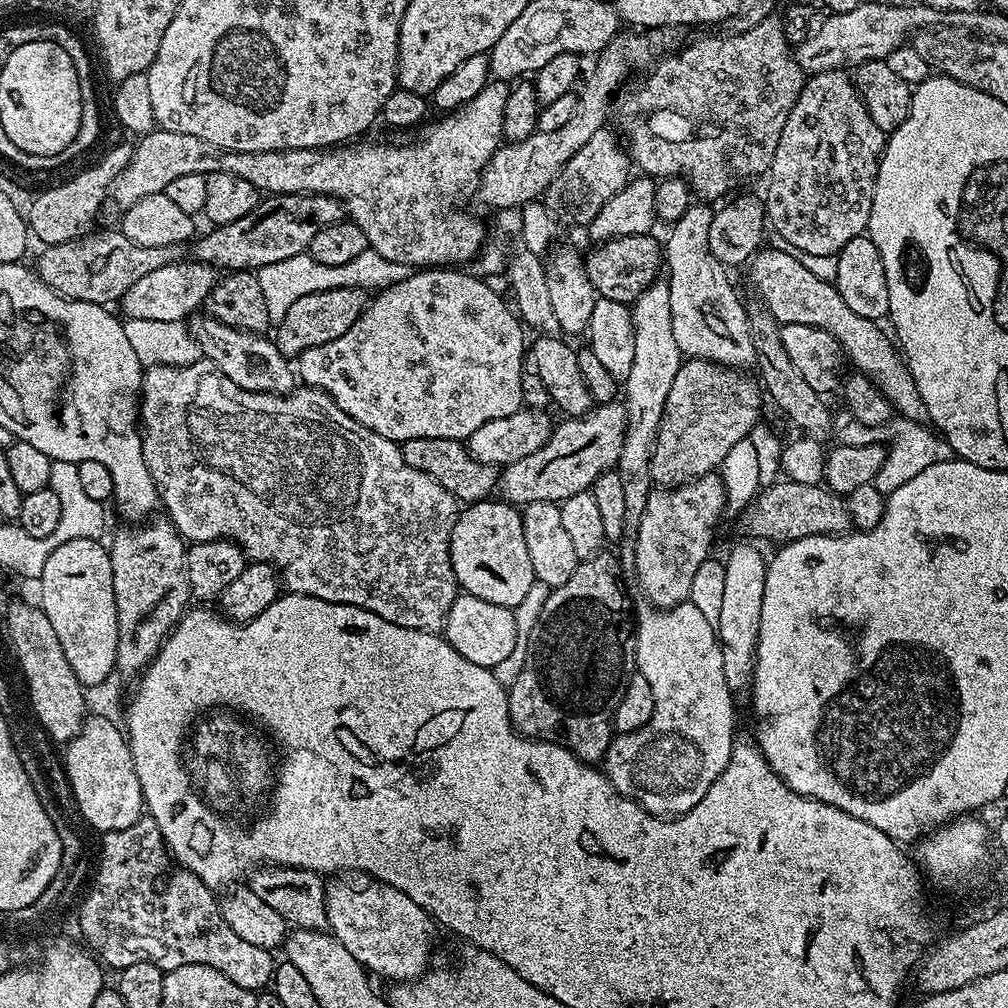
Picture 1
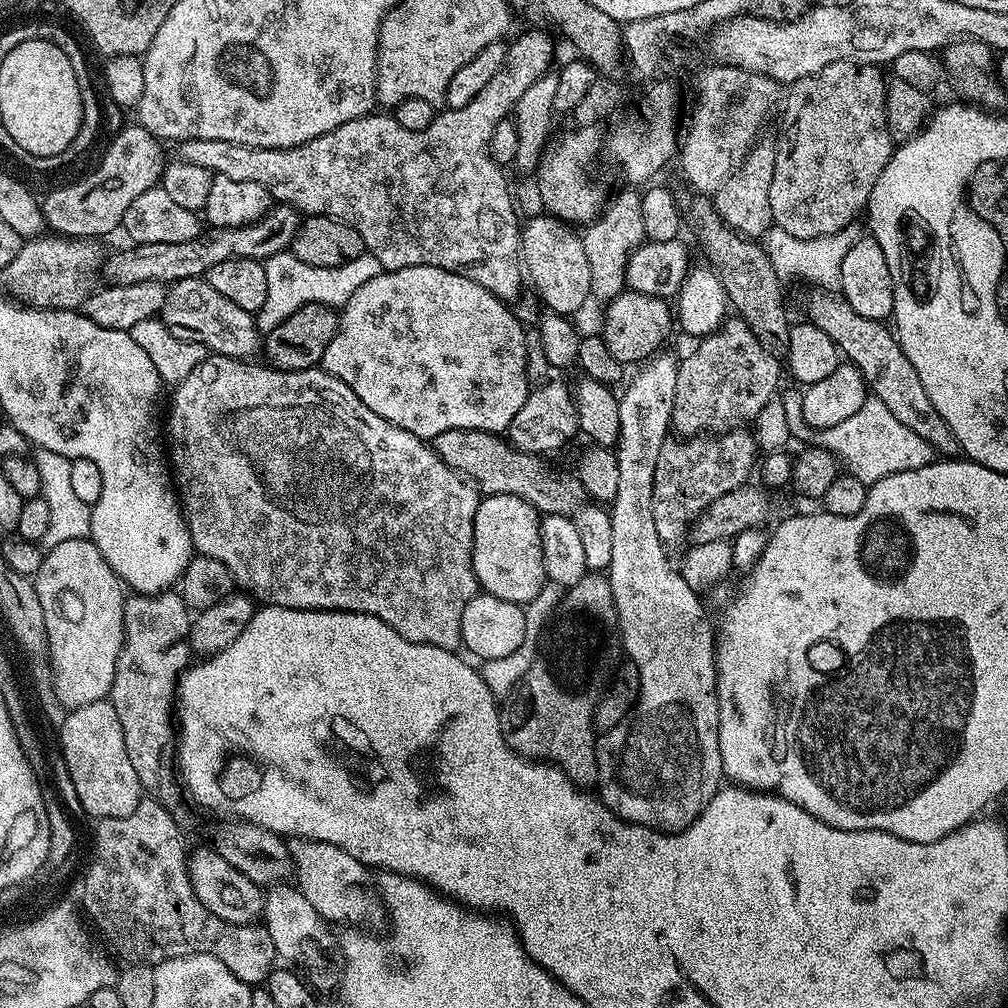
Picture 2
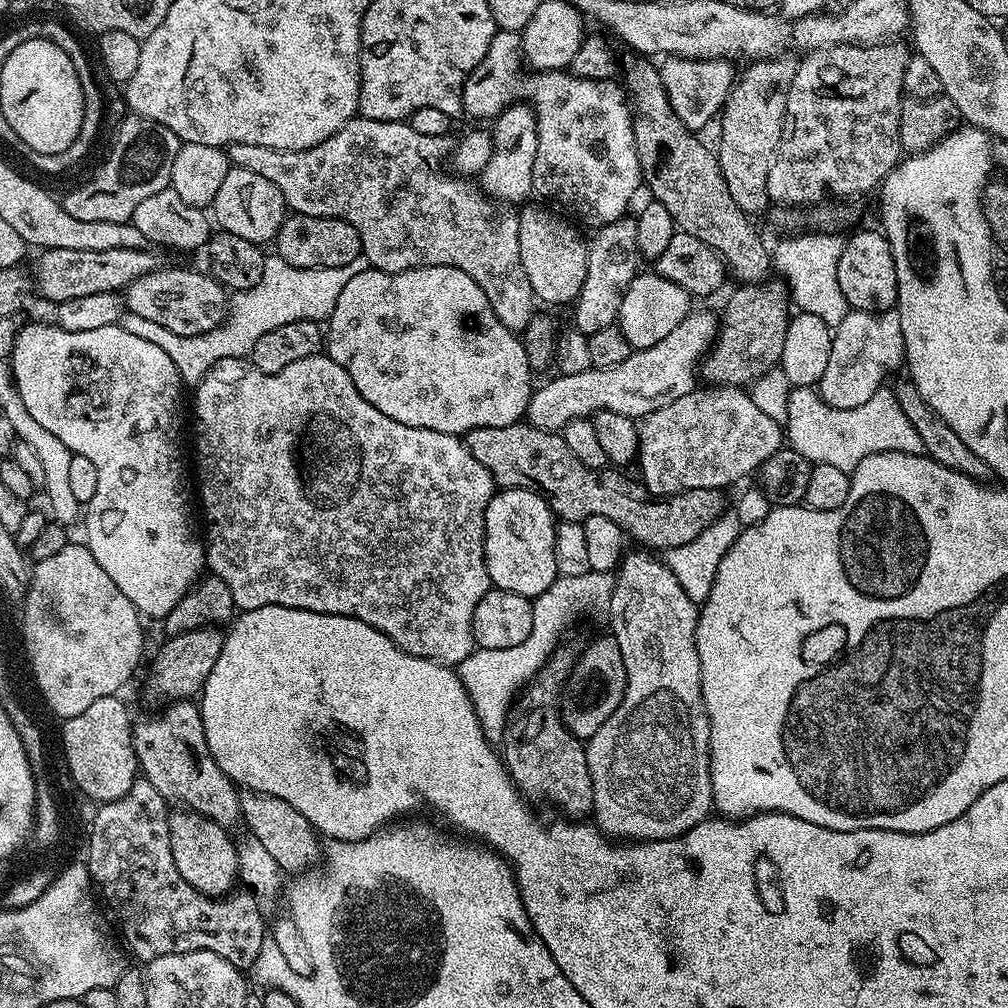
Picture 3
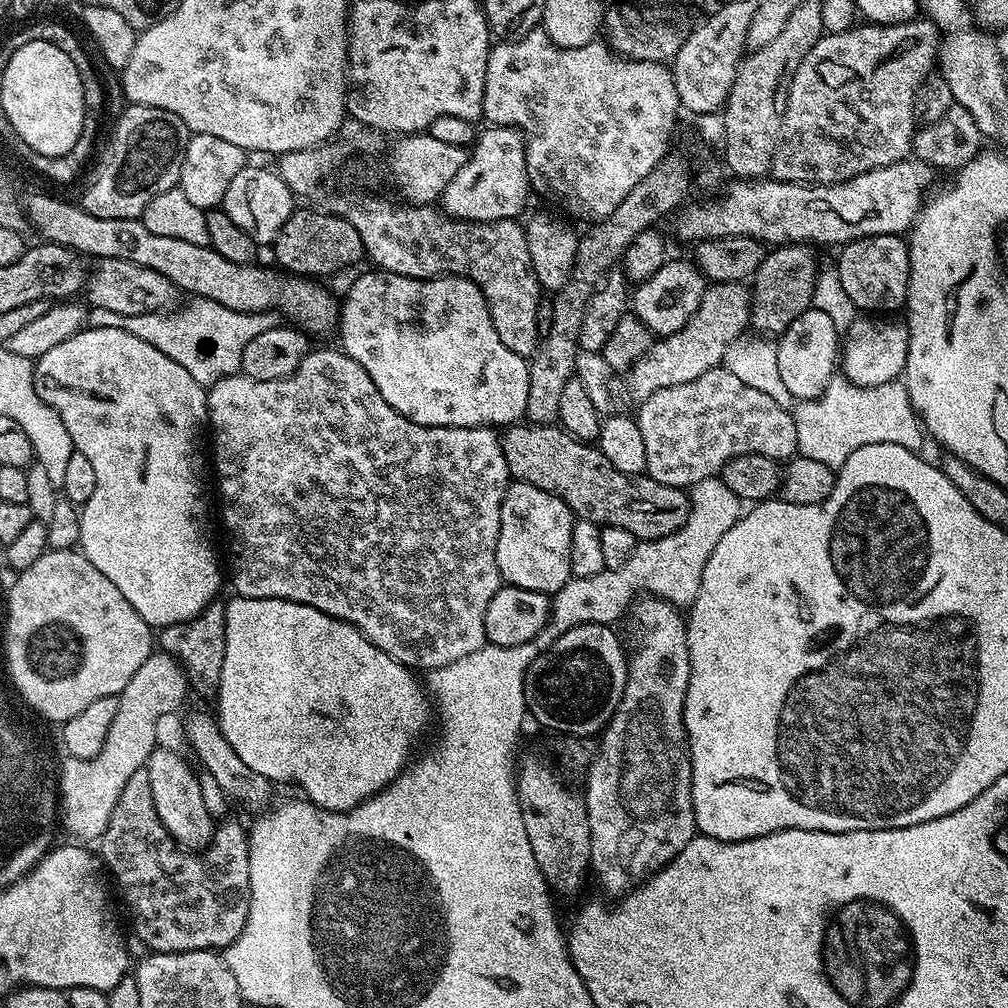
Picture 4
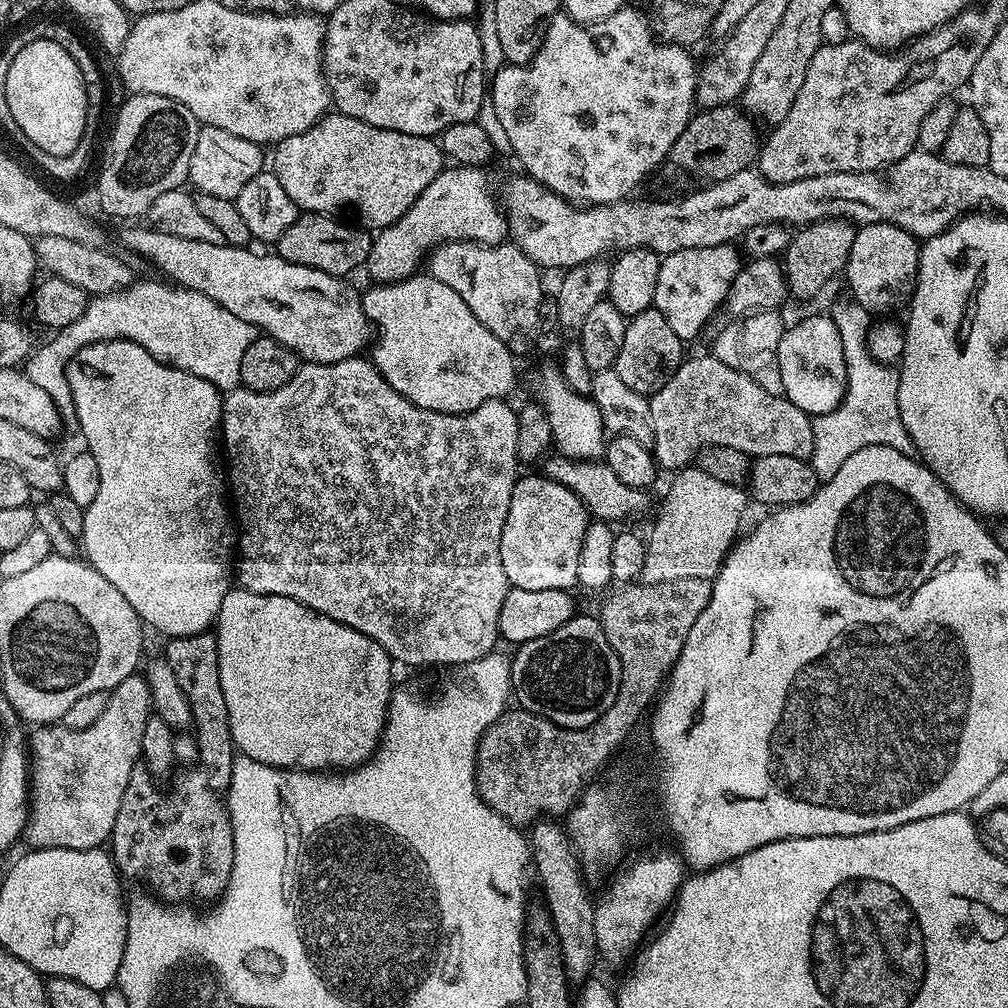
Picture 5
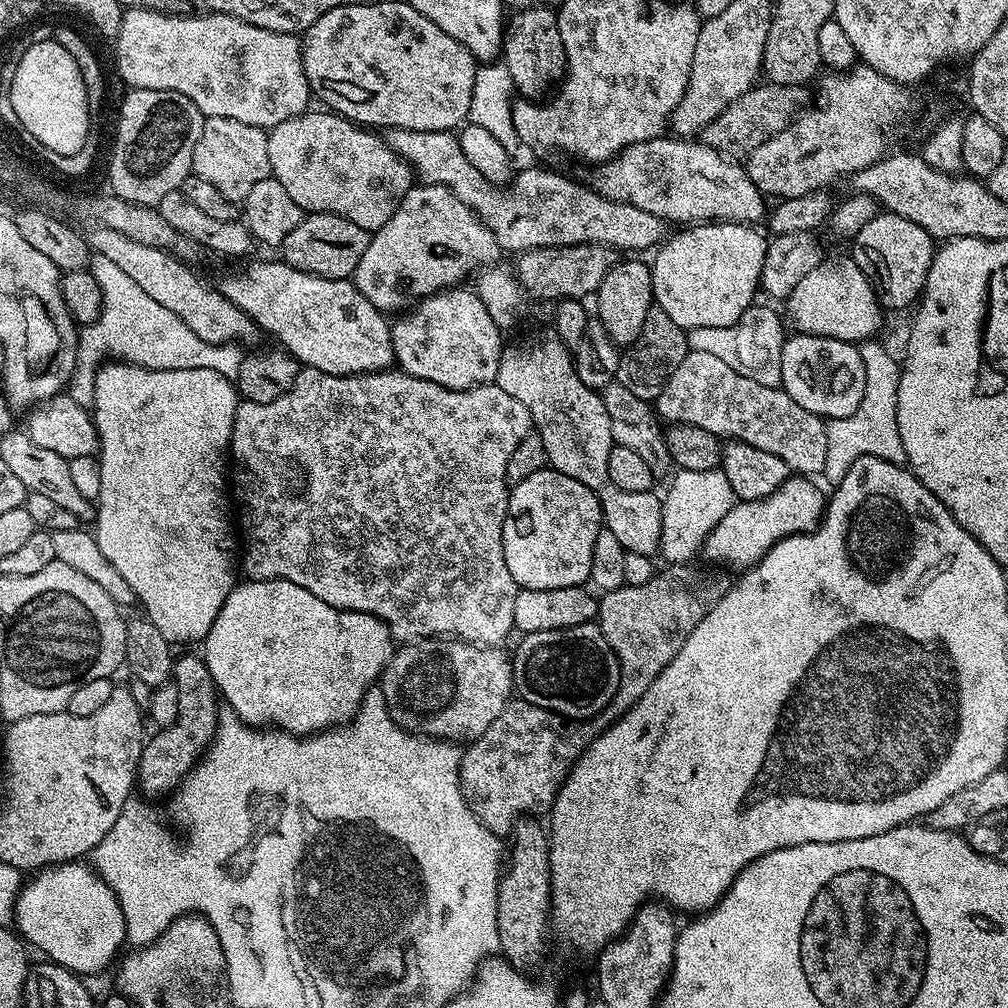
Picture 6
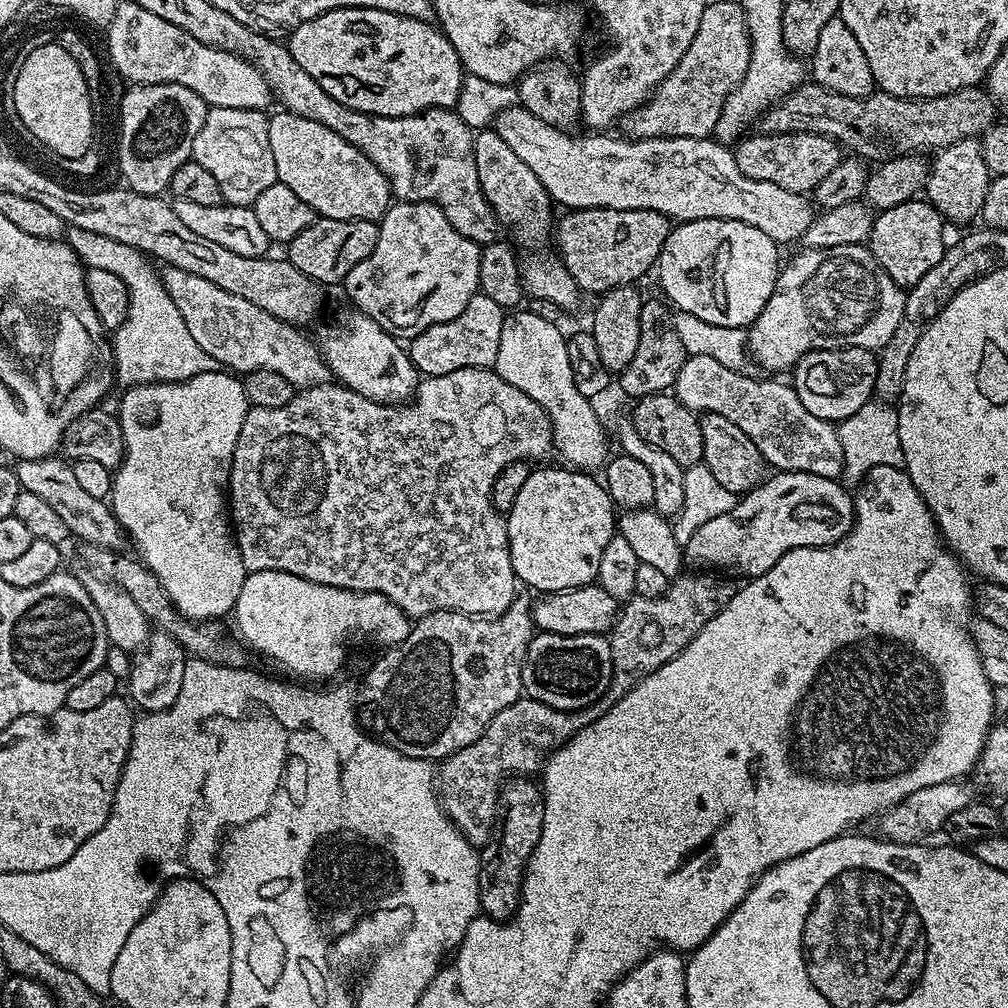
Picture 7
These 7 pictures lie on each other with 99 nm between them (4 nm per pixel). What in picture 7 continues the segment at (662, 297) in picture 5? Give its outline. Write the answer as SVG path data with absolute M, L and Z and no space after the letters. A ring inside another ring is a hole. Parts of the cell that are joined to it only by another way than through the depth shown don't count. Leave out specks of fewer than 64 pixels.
M722 218L685 220L673 227L660 251L660 288L676 312L694 314L710 326L747 329L774 294L778 246L762 230Z

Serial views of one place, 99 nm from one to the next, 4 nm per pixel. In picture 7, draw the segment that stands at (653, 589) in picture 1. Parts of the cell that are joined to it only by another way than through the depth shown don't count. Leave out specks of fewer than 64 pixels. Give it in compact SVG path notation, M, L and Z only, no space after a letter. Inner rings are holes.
M689 356L674 385L674 395L691 412L713 412L730 418L754 446L763 454L773 469L781 472L805 472L822 478L837 479L844 470L844 455L839 431L829 421L818 418L802 406L791 383L780 378L755 380L744 372L735 372L722 362L705 356Z

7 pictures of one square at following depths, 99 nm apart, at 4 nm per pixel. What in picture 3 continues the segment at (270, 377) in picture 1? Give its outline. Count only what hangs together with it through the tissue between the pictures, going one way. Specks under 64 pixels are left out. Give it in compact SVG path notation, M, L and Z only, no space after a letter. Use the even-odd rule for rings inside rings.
M161 266L155 272L142 274L142 278L138 278L123 289L122 304L127 311L138 314L138 318L158 322L158 326L166 326L166 330L174 330L174 334L193 336L214 330L220 324L225 323L226 309L229 307L230 300L226 295L224 285L218 283L207 271L191 272L188 268Z

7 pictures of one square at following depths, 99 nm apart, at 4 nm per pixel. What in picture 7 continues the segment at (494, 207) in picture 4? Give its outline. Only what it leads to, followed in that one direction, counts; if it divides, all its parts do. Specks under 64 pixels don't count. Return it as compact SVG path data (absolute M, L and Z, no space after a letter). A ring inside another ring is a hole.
M402 200L393 203L386 215L378 222L380 233L374 250L342 282L342 289L353 300L355 307L364 312L384 332L388 332L401 342L411 342L430 326L450 322L466 310L470 298L480 292L480 249L470 238L458 234L450 226L450 218L436 204L430 202L410 202Z

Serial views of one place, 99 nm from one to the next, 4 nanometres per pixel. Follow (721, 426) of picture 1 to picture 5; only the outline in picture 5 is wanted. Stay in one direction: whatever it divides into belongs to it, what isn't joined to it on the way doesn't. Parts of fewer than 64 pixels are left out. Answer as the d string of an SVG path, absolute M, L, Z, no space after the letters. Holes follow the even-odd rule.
M819 220L803 225L782 253L789 293L800 300L808 300L827 286L831 276L839 277L850 258L850 246L856 237L856 230L857 225L851 220Z

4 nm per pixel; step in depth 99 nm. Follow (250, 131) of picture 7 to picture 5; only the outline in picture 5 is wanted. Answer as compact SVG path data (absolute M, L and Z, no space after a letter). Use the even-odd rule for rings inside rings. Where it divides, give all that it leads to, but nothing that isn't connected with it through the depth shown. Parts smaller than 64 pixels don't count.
M207 126L201 127L198 142L194 142L194 154L190 154L190 170L187 183L193 184L196 192L214 194L214 198L235 200L236 196L259 172L265 171L266 152L259 144L246 138L238 138L238 134L229 134L226 130L218 130Z

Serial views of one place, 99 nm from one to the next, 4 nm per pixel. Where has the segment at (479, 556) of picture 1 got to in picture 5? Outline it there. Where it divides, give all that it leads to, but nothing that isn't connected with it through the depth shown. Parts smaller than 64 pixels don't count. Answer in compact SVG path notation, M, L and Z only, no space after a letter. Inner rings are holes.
M543 475L524 476L517 479L514 494L510 498L510 510L506 514L506 526L502 530L502 570L506 570L509 585L522 590L572 590L577 587L578 553L582 550L582 538L590 523L590 513L578 494L566 486Z

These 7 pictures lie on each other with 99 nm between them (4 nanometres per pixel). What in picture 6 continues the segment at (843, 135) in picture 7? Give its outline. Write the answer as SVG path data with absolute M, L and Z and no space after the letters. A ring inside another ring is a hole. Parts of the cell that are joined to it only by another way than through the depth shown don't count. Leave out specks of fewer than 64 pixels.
M757 83L749 92L730 102L730 106L726 106L726 110L722 110L722 114L718 114L714 122L707 124L700 131L699 139L723 156L746 158L755 148L762 146L762 142L786 130L786 126L790 126L809 107L808 90L803 84Z

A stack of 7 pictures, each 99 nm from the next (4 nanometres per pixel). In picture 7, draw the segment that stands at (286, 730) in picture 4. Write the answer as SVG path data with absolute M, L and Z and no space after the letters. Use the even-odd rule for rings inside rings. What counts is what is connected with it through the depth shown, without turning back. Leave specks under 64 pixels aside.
M278 570L247 573L230 616L236 619L236 632L245 649L265 652L288 668L289 677L304 682L334 675L343 666L348 648L377 644L380 650L387 650L401 644L413 625L408 615L382 594L326 586Z

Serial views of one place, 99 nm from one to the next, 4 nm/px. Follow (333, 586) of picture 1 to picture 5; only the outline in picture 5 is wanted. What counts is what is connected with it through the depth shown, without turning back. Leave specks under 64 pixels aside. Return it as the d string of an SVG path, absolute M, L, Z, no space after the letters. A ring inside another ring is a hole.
M351 356L342 362L333 364L309 364L301 363L296 369L294 378L286 382L273 392L255 392L243 386L227 393L223 397L224 416L220 420L220 430L222 433L222 452L228 455L228 472L226 468L226 484L230 489L230 504L234 509L234 520L238 525L238 559L234 564L234 580L239 587L245 588L247 592L262 594L263 596L285 596L287 600L296 600L299 604L305 604L306 607L322 613L326 618L334 618L334 622L342 622L362 634L366 634L378 646L382 646L385 652L393 661L400 664L413 664L416 668L424 668L427 664L452 664L459 666L469 664L478 658L482 658L490 651L497 647L496 640L500 636L500 627L498 626L498 614L502 614L502 602L506 602L506 594L509 590L506 570L502 570L502 530L506 526L506 514L510 510L510 498L514 494L514 486L518 479L518 461L516 459L516 447L518 446L518 418L516 417L517 409L508 405L507 399L491 400L482 402L474 410L464 412L463 414L446 414L445 412L435 412L419 408L414 402L410 402L394 386L388 384L385 376L378 371L376 365L371 359L361 358L360 356Z

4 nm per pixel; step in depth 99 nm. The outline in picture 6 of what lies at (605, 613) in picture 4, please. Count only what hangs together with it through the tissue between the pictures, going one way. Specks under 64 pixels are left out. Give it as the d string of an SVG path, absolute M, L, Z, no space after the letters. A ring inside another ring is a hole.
M682 468L675 474L677 476L673 478L668 493L663 493L662 496L662 534L659 546L659 551L662 555L664 554L665 558L668 559L667 563L672 566L695 561L695 556L701 555L710 530L714 530L714 526L718 526L718 522L722 522L722 518L726 518L732 505L737 503L730 482L726 482L726 474L721 472L719 468L714 470L686 470Z

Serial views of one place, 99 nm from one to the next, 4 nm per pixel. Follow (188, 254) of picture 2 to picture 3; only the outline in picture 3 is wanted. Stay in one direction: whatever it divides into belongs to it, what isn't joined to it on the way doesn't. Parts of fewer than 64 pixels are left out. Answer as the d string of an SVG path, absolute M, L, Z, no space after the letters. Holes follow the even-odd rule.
M147 247L138 250L58 250L50 248L39 253L36 269L31 269L30 276L34 281L37 293L41 292L46 299L61 304L74 298L86 298L90 294L119 293L128 287L142 274L150 274L161 267L154 253Z

